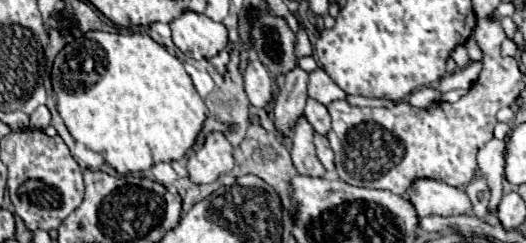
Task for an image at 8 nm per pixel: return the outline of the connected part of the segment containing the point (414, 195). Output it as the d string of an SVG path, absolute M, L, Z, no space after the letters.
M416 179L404 197L414 205L418 215L472 213L472 203L464 191L434 179Z

